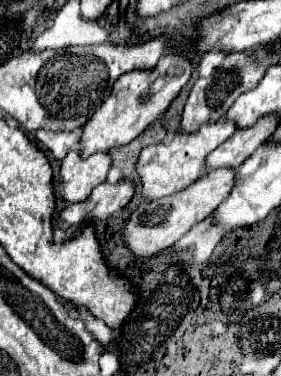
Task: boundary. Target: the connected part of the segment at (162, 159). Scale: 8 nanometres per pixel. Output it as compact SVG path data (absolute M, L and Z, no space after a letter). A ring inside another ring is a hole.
M207 123L203 125L197 133L193 135L183 135L183 133L175 133L169 141L165 143L157 143L157 145L149 145L141 151L137 163L135 163L135 171L139 175L141 181L141 193L145 199L161 199L161 197L169 197L185 187L189 187L193 181L197 181L199 177L203 177L205 171L205 157L219 147L223 141L227 141L233 135L233 123Z

